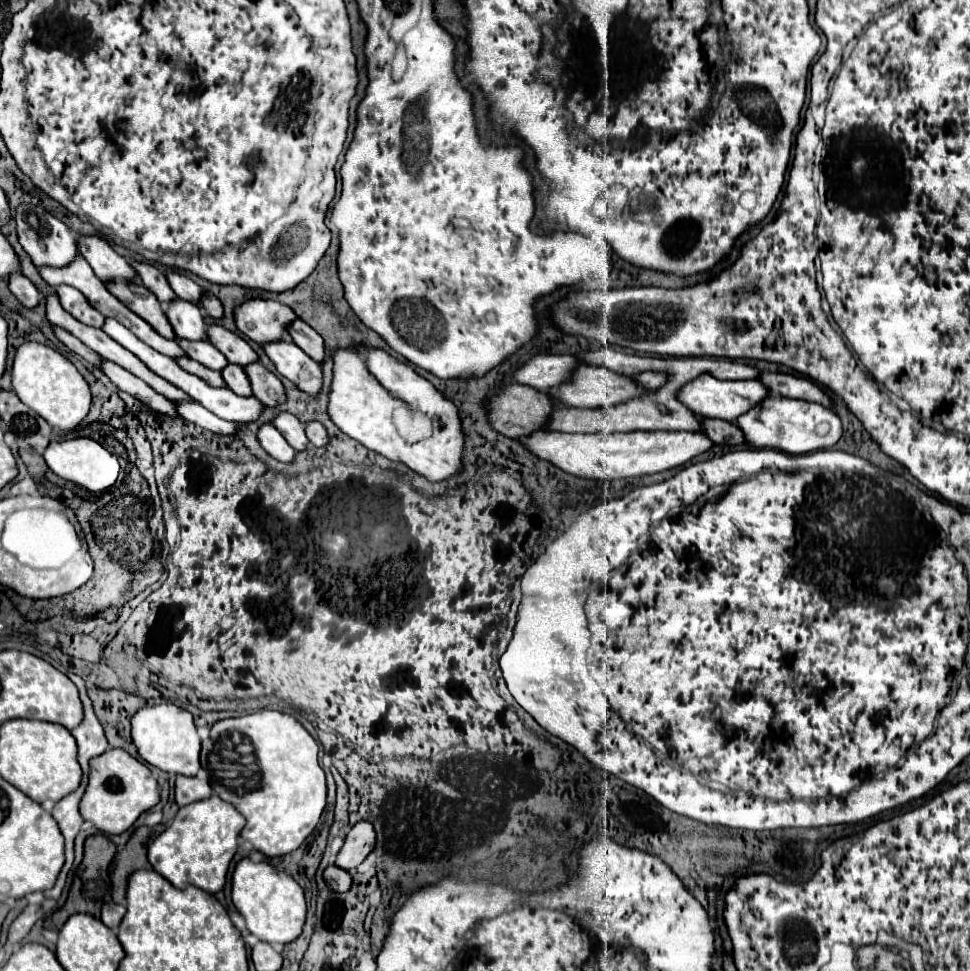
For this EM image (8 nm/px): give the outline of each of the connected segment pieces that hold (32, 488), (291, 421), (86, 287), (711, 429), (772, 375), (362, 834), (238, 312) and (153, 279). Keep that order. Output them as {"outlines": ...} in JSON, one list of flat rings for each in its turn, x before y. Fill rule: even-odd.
{"outlines":[[[26,476,24,480,20,480,20,482,9,483,6,487,8,487,8,498,10,496,40,496,40,492,37,488,36,484,34,484,34,480,30,478,30,476],[12,487,12,490,11,490]],[[278,412,274,418,272,418,272,426,286,438,286,442,294,448,294,450,304,450,308,446,308,440,306,440,306,434,302,432,302,422,288,414,288,412]],[[76,256,68,266,64,266,64,268,52,268,52,266,38,266,38,272,40,272,40,276,42,276,42,280,44,282,48,282,52,288,56,288,56,286,60,286,60,284,68,284,68,286,74,286,76,290,80,290,86,298,88,298,88,302,98,310,98,312,102,312,106,318,116,318,120,324,124,324,130,332,134,332,142,342,146,342,148,346,152,346,154,350,158,350,160,354,164,354,164,356,170,356,170,358,176,358,176,356,184,356,182,354,182,348,178,348,178,344,174,342,174,340,168,340,168,338,162,338,152,326,148,326,140,316,136,316,132,310,128,310,118,298,114,298,108,290,106,290,106,286,102,284,102,280,94,274,94,270,90,270,90,264,82,258,82,256]],[[702,418,700,420,700,432,706,434,714,444,728,444,728,446,744,444,742,432,732,422,726,422,726,420]],[[762,372,758,376,758,380,772,392,778,396,788,396,788,398,802,398,802,400,810,400,810,402,818,402,824,406,830,406,828,394,814,384,812,380,800,378,800,376,792,376,792,374,782,374,782,372]],[[358,822,352,826,352,830,346,834,344,846,336,856,338,868,342,870,354,870,358,864,364,862,364,858,374,850,376,834,370,822]],[[254,298,234,308,234,322,238,330,258,344,282,340,286,334,286,324,294,318,296,314,276,300]],[[130,258,128,262,130,262,130,266,134,266,140,282,142,282,162,304,166,304,166,302,170,302,170,298,174,298,168,282,166,282,166,278,164,278,164,274,162,274,158,268,154,268,152,264,138,262,138,260,134,260,134,258]]]}

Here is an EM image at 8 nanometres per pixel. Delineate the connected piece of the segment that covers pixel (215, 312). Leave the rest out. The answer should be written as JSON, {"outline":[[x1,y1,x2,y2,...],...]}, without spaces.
{"outline":[[206,292,204,296,202,296,202,300,200,300,200,306,212,316,212,318,222,318,222,304,220,304,220,300,214,296,214,294,210,294,210,292]]}

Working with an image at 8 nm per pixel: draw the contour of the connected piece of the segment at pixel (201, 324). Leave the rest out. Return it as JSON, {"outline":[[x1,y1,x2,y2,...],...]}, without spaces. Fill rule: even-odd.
{"outline":[[174,298,166,308,166,318,176,336,190,340,206,340,206,322,200,314,200,306]]}

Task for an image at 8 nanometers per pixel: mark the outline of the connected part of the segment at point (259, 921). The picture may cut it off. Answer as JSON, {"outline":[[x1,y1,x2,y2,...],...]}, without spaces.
{"outline":[[242,858,236,864,232,874,232,902,244,916,250,934,268,944,288,944,302,932,306,916,304,890,290,874,270,866,268,862,256,864,248,858]]}

